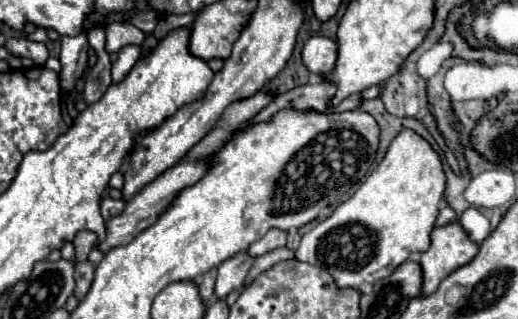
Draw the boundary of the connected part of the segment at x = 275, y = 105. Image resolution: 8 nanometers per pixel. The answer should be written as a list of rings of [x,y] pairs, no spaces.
[[[320,80],[320,82],[314,82],[314,84],[298,86],[298,88],[290,90],[290,92],[278,94],[278,96],[274,98],[274,102],[268,104],[268,106],[252,120],[252,124],[270,120],[272,114],[276,114],[278,110],[284,110],[284,108],[326,112],[328,108],[332,108],[330,100],[334,98],[334,92],[336,92],[336,84],[330,84],[330,80]]]

